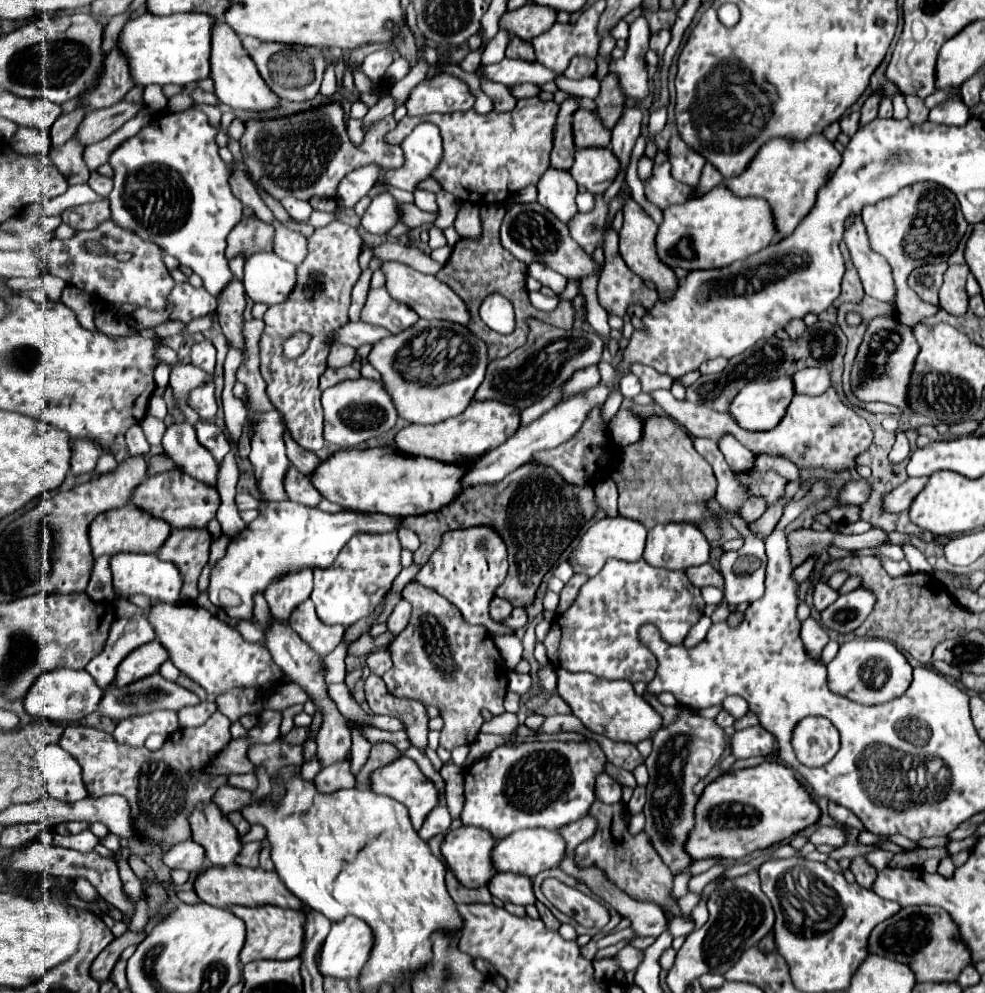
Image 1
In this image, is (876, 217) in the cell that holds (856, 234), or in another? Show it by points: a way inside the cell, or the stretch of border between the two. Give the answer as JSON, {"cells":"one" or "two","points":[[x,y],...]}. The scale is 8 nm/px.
{"cells":"two","points":[[861,213],[862,220],[866,225],[870,246],[878,254],[881,254],[890,265],[895,286],[893,302]]}

